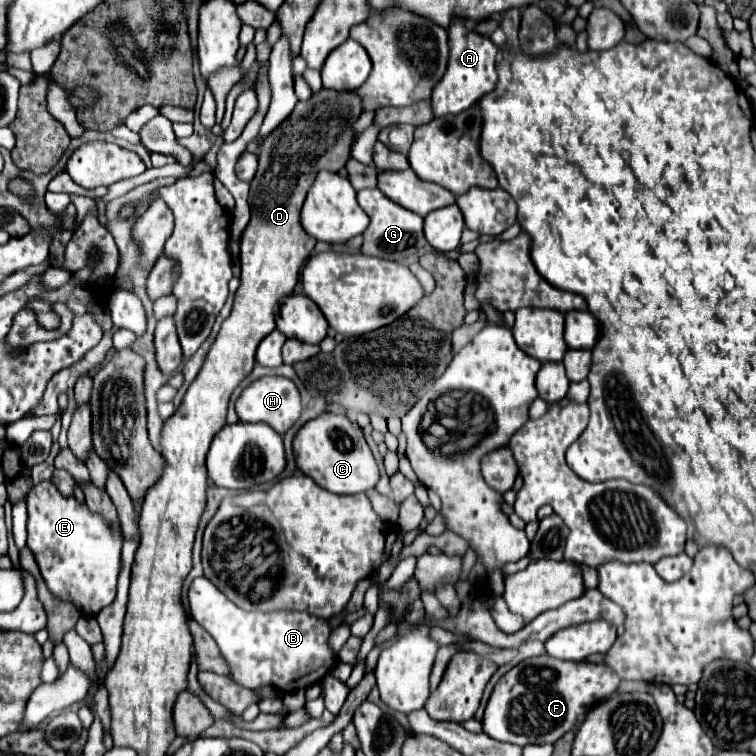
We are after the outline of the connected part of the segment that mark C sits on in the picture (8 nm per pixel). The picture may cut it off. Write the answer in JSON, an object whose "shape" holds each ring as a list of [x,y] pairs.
{"shape":[[[319,414],[319,418],[313,418],[311,422],[305,422],[299,432],[293,438],[293,454],[295,454],[295,464],[297,468],[315,480],[317,486],[321,486],[323,490],[329,490],[333,494],[359,494],[359,492],[367,492],[371,488],[375,488],[377,480],[379,480],[379,470],[377,470],[377,462],[363,438],[363,432],[357,424],[353,424],[345,414]]]}

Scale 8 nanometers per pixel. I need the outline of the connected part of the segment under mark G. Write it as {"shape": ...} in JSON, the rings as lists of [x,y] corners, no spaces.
{"shape":[[[379,188],[357,192],[357,202],[371,220],[369,228],[363,232],[363,244],[359,250],[361,254],[377,256],[377,258],[393,260],[393,262],[407,262],[407,260],[413,260],[421,252],[421,248],[427,244],[427,240],[423,236],[423,218],[419,214],[395,204],[387,196],[383,196],[383,192]]]}

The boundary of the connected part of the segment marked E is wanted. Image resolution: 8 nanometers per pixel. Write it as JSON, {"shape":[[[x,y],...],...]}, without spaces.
{"shape":[[[53,482],[35,484],[27,496],[27,548],[33,552],[47,588],[61,600],[73,602],[85,614],[97,614],[113,604],[121,570],[123,534],[75,498],[65,498]]]}

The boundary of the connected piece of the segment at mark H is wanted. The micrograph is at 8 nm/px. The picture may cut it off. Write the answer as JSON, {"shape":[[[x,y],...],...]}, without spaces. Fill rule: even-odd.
{"shape":[[[261,376],[243,388],[235,402],[235,410],[241,422],[263,422],[271,426],[277,434],[285,434],[301,414],[301,398],[295,384],[283,376]]]}

